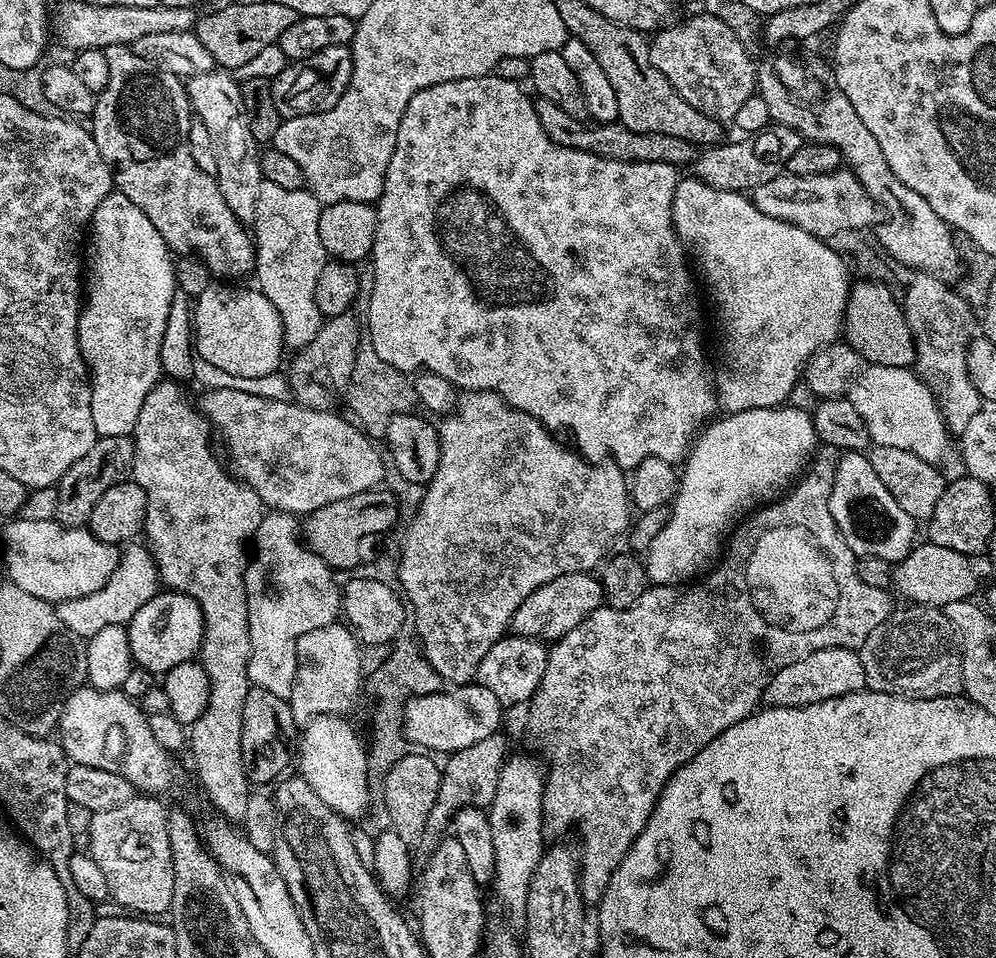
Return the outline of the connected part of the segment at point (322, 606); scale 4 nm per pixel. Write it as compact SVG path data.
M265 511L254 537L254 551L244 572L246 606L250 618L248 682L251 687L270 690L270 694L278 694L278 698L291 701L296 677L298 638L302 638L302 634L310 634L310 630L337 623L342 612L342 588L332 576L335 576L333 569L304 543L302 524L297 517L291 512Z

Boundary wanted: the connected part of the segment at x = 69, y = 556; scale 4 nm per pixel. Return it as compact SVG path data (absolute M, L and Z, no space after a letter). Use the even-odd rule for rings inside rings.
M19 518L7 521L4 528L4 564L8 567L7 579L18 590L26 590L26 594L34 594L34 598L42 598L49 602L63 602L82 598L86 594L94 594L94 590L102 590L114 574L120 561L121 549L115 544L107 544L88 531L87 527L66 528L55 520L46 522L30 522Z

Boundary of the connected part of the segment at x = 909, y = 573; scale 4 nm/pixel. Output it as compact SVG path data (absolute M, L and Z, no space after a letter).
M928 540L915 545L911 554L899 561L896 586L910 599L907 601L915 605L943 608L950 602L967 600L976 594L976 576L971 564L969 557Z

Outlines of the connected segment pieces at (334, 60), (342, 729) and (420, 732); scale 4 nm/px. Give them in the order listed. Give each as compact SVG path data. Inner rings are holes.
M349 45L318 50L318 54L310 58L289 63L288 67L282 70L282 74L271 80L274 106L278 106L278 114L284 120L330 110L330 106L334 106L338 98L342 98L351 73L352 49Z
M340 714L314 716L303 725L298 740L298 774L330 810L339 816L351 818L369 811L368 806L368 753L355 730Z
M469 682L457 684L447 690L415 696L405 702L402 727L404 739L409 745L417 744L420 747L417 749L427 750L432 754L451 754L466 750L466 746L474 746L474 742L482 742L482 738L490 738L501 731L500 719L503 718L505 709L500 700L494 698L491 690L486 690L486 686Z

